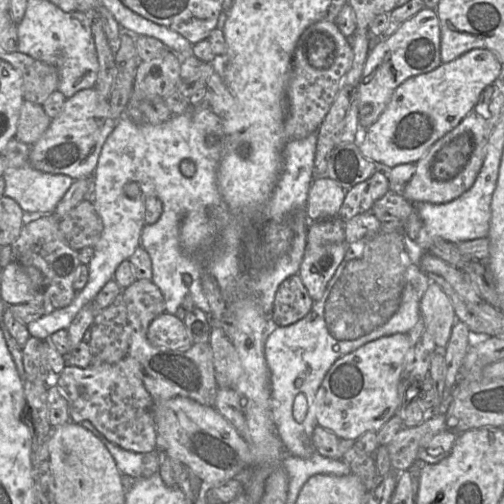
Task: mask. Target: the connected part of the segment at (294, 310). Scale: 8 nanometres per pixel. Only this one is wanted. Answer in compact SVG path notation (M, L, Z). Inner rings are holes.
M289 276L276 291L270 319L276 326L291 325L309 313L313 302L300 277Z

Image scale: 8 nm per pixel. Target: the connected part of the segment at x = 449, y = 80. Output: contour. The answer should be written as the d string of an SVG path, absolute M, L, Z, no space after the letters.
M476 48L464 53L463 55L448 63L441 63L438 67L436 67L430 72L419 74L406 79L395 89L390 101L388 102L386 108L383 110L377 121L366 129L366 135L364 137L364 140L358 146L362 155L367 159L375 162L377 164L377 168L378 165L383 165L392 168L405 163L415 164L438 139L440 139L446 133L454 129L461 122L461 120L472 110L480 94L484 91L486 87L491 85L498 78L502 69L503 66L491 51L487 49Z

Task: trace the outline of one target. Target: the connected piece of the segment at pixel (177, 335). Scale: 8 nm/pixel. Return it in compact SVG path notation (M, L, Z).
M167 312L156 317L147 331L148 341L155 347L187 350L194 344L184 323Z

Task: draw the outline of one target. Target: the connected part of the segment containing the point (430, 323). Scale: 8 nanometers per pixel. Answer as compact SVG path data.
M430 282L420 300L420 315L425 329L438 349L445 349L457 317L449 297L435 282Z

